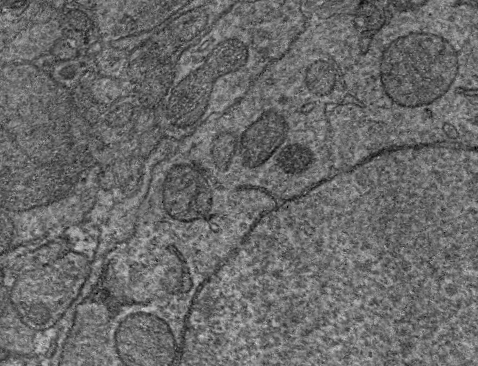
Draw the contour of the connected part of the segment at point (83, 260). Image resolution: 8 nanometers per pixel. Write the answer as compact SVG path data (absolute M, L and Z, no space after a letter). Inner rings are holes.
M68 250L52 263L18 274L14 281L5 281L3 285L10 289L10 302L23 323L35 331L45 330L53 327L76 299L89 272L90 262L87 258Z

